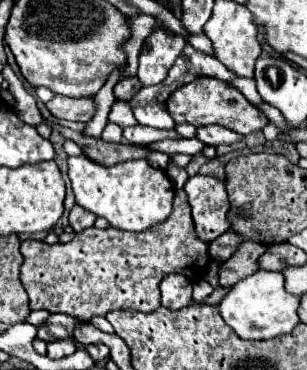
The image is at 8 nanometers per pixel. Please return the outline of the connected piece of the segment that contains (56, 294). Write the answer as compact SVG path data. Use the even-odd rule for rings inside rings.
M183 190L175 192L173 210L165 222L143 232L119 228L87 228L67 244L47 244L43 240L25 240L21 244L25 258L21 282L29 294L31 310L49 310L77 316L85 322L91 316L105 316L111 310L155 312L159 302L159 282L165 274L185 274L197 280L209 264L207 244L193 230L189 202Z

